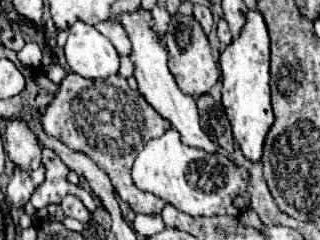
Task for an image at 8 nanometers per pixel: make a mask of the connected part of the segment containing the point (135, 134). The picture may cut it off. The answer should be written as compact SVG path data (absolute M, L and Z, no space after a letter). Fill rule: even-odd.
M67 73L57 87L59 91L41 115L43 131L49 137L63 141L67 147L91 157L97 167L109 175L119 197L135 213L161 213L167 203L157 195L135 187L131 179L131 163L135 161L139 147L169 131L171 123L167 123L167 119L163 119L143 99L143 95L133 91L119 75L111 75L107 79L85 79L77 73Z

